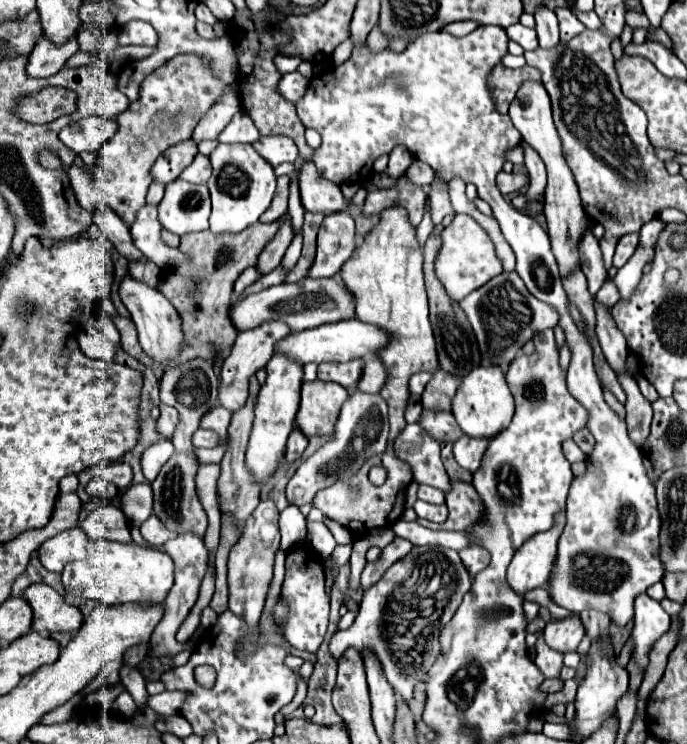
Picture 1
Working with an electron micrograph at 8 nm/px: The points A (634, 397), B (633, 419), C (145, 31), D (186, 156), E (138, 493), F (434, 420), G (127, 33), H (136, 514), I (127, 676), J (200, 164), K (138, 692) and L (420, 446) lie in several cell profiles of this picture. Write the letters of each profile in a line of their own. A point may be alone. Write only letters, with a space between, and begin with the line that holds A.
A B
C G
D
E H
F
I K
J
L

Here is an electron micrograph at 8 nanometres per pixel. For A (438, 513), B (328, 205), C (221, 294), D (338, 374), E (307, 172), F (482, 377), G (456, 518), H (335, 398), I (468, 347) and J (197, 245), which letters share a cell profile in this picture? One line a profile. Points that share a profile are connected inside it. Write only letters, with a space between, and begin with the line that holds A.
A
B E
C J
D
F
G
H
I

